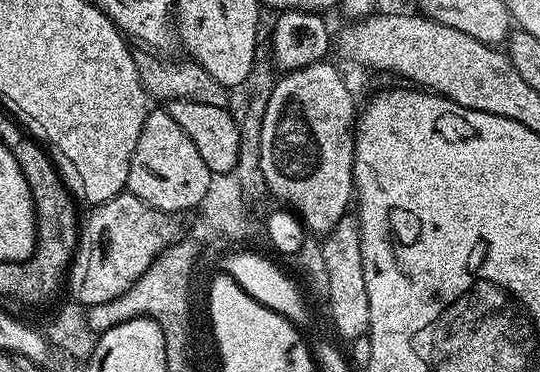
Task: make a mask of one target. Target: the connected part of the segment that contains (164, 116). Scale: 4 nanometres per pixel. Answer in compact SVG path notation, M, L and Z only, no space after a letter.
M155 108L148 112L141 127L141 139L137 139L137 147L129 163L126 192L137 195L137 199L149 207L178 215L199 206L209 188L211 172L209 167L205 167L205 159L201 159L197 147L193 147L193 139L181 131L173 115L169 115L166 108Z

